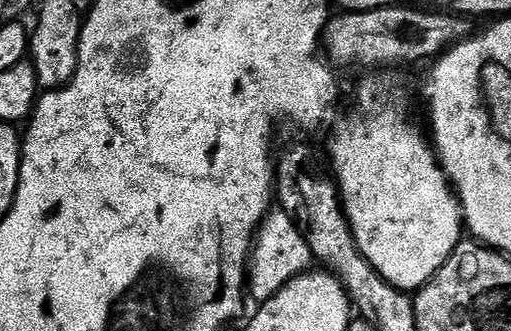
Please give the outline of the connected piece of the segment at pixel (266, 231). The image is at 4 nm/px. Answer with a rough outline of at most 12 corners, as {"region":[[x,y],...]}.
{"region":[[272,208],[255,232],[249,294],[262,304],[312,269],[305,236]]}

